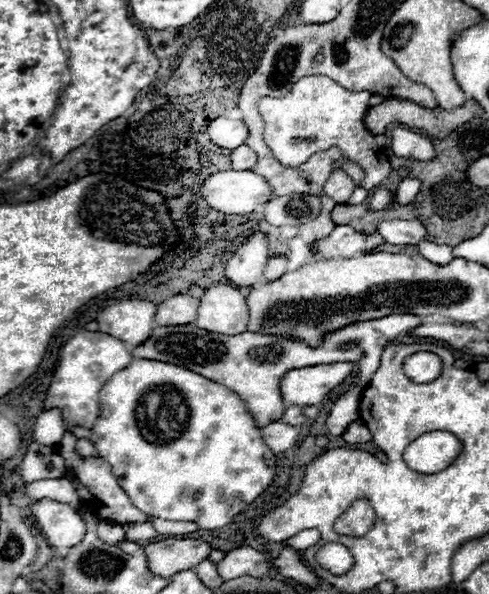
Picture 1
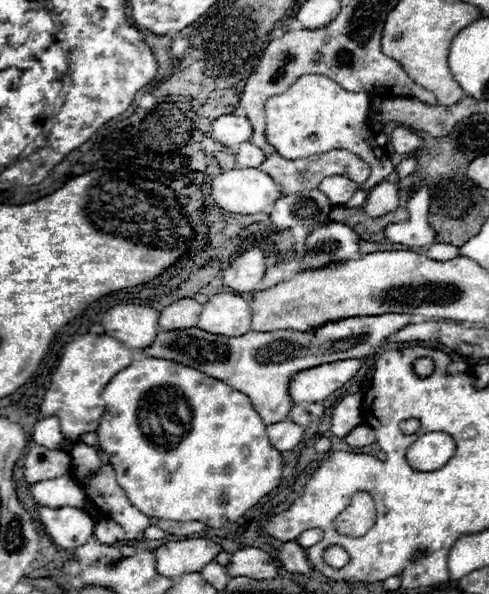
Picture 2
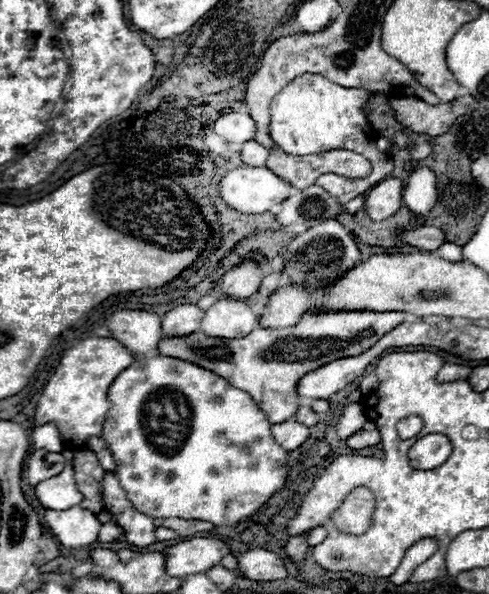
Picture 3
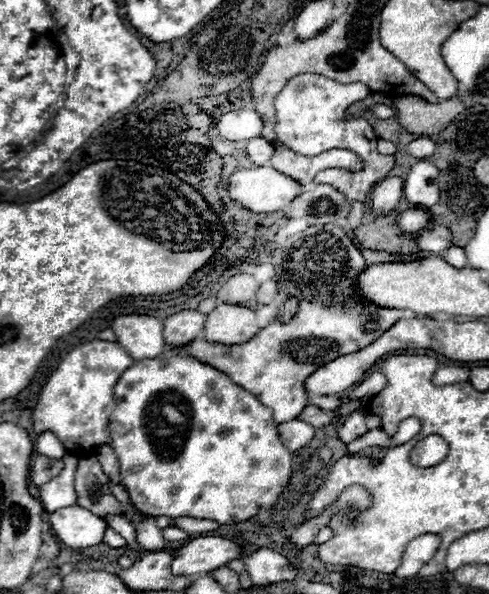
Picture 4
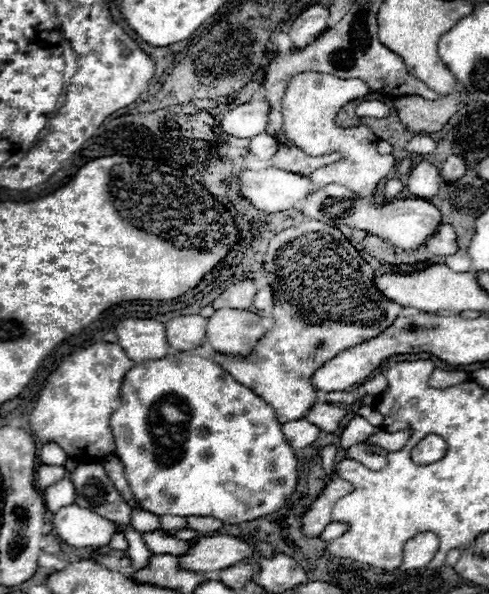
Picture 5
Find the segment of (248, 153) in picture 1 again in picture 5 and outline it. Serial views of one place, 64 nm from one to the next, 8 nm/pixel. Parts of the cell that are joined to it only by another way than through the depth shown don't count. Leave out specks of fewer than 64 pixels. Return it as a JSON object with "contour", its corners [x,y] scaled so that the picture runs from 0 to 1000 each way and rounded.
{"contour":[[[536,222],[511,236],[511,256],[519,256],[532,266],[556,266],[564,259],[569,246],[573,246],[569,232],[552,229],[544,222]]]}

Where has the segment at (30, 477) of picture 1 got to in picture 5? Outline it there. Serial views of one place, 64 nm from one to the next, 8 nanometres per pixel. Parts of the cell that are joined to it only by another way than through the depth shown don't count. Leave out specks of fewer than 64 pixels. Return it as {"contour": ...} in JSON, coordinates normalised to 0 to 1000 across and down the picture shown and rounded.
{"contour":[[[82,781],[74,788],[74,815],[82,822],[94,822],[94,818],[106,818],[110,811],[127,808],[131,805],[131,785],[94,785],[94,781]]]}

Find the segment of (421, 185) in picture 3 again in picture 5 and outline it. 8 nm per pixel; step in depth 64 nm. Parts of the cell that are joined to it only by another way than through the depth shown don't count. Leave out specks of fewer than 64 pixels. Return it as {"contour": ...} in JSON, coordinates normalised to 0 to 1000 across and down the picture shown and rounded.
{"contour":[[[875,273],[851,276],[834,293],[834,320],[851,333],[888,333],[900,310],[900,286]]]}

